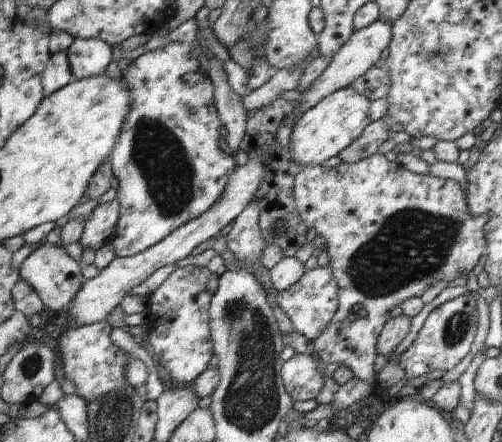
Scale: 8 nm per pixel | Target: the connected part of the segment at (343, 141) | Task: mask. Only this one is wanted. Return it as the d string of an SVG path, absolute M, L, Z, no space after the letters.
M354 87L336 91L328 95L322 103L318 103L314 109L310 109L306 115L300 117L300 121L294 125L292 131L292 147L294 157L304 165L330 165L338 159L338 155L348 149L356 139L362 137L362 133L368 129L370 121L370 101L362 93L358 93Z

